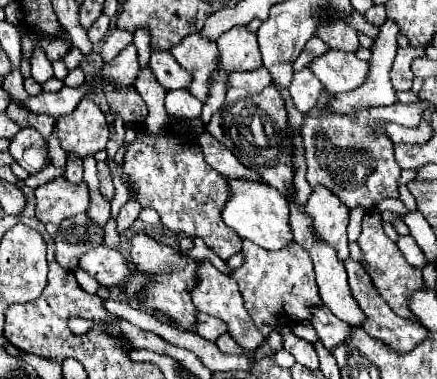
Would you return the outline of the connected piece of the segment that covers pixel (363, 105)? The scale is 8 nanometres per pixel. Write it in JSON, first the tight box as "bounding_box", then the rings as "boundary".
{"bounding_box":[326,19,400,115],"boundary":[[[388,19],[380,27],[380,33],[374,39],[374,45],[370,47],[370,53],[372,53],[372,57],[368,61],[370,71],[368,71],[368,77],[366,77],[364,85],[360,85],[354,91],[348,91],[348,93],[332,95],[326,101],[326,111],[336,113],[336,115],[356,115],[360,111],[368,111],[368,109],[374,109],[374,107],[380,107],[380,105],[392,105],[392,103],[396,103],[394,87],[390,83],[390,69],[392,69],[392,63],[394,63],[394,57],[396,57],[396,49],[398,49],[398,33],[400,33],[400,27],[392,19]]]}

